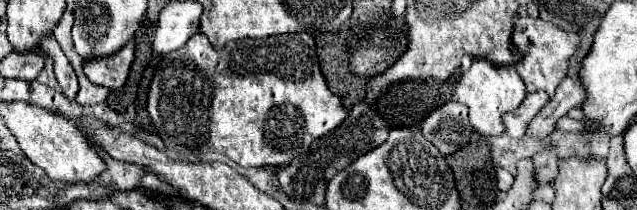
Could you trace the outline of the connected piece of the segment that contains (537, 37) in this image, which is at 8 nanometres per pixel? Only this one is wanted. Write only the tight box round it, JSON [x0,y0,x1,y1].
[515,16,581,96]

